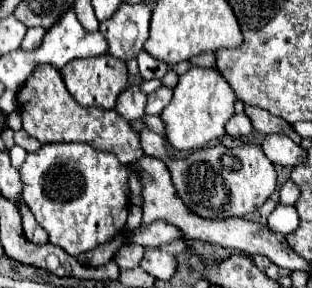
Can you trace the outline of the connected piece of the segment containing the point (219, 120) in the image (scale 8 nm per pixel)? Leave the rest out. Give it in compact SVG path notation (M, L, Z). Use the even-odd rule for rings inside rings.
M191 66L183 76L179 76L179 84L173 90L173 100L163 110L161 118L167 124L167 140L175 150L195 150L203 148L213 140L219 140L225 134L225 122L235 114L235 92L225 80L225 76L215 68Z

